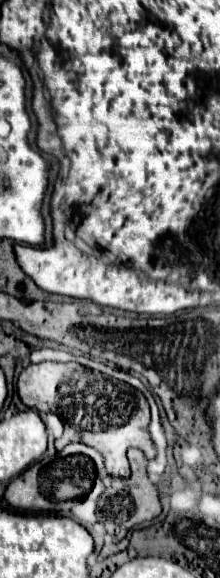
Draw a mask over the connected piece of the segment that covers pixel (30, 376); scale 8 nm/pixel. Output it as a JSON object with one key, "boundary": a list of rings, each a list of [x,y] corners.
{"boundary":[[[42,361],[30,363],[18,377],[18,395],[22,403],[36,411],[52,411],[72,427],[72,441],[94,447],[104,457],[108,475],[126,479],[130,473],[126,451],[138,447],[148,459],[154,459],[154,443],[148,435],[150,407],[142,391],[124,381],[106,377],[80,363]]]}

